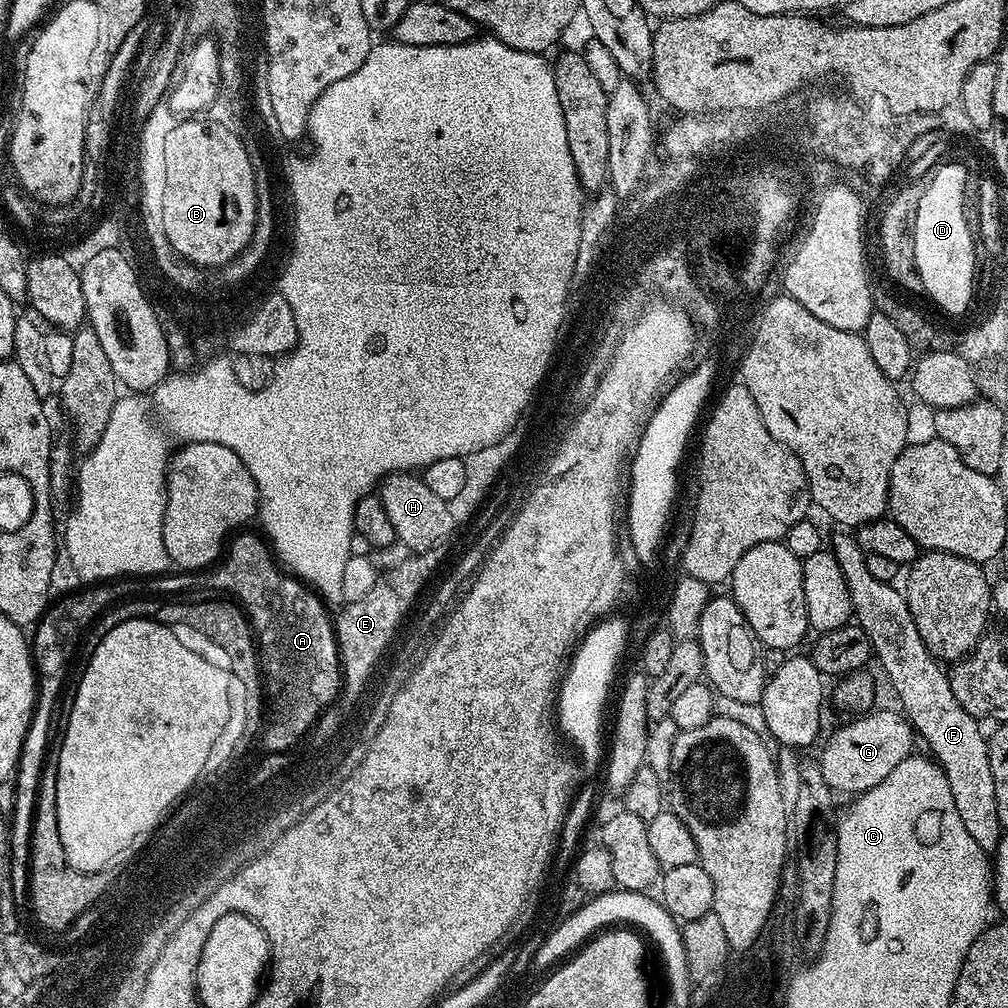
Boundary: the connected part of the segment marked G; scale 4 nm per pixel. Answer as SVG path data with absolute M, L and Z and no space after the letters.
M899 711L876 712L857 715L849 724L844 724L824 744L824 753L818 758L818 765L822 778L831 786L833 793L852 792L859 794L868 792L898 762L902 762L913 755L912 740L914 741L914 729L907 719Z

